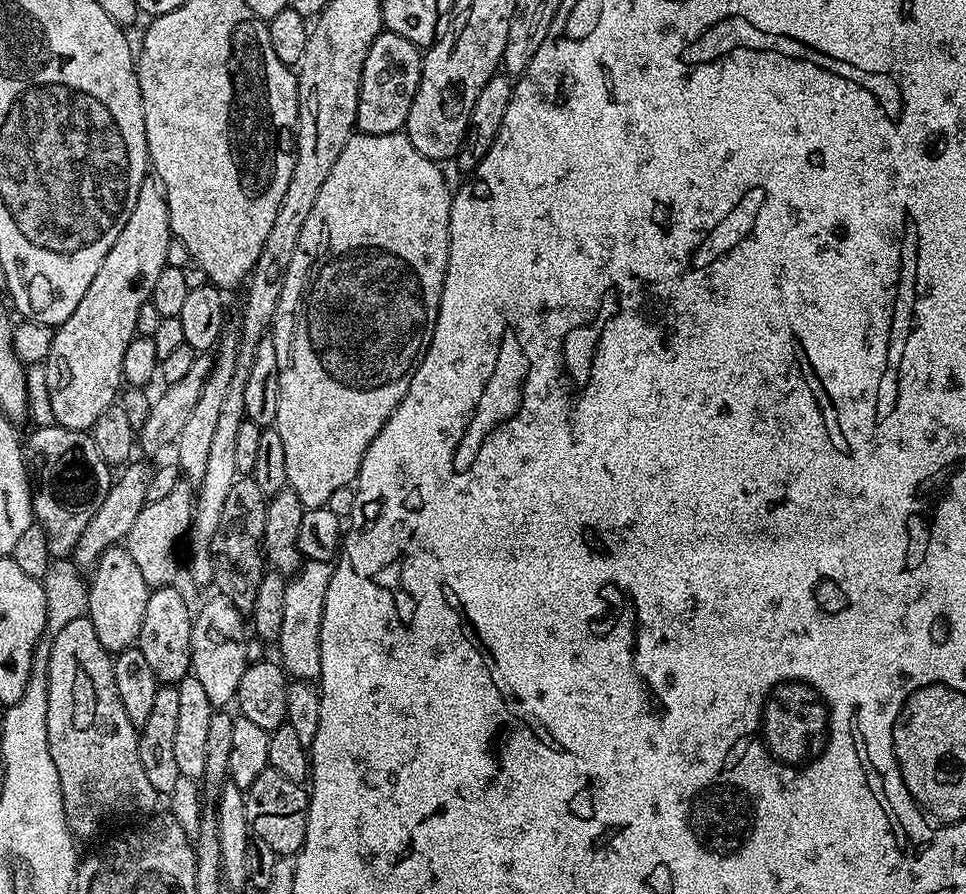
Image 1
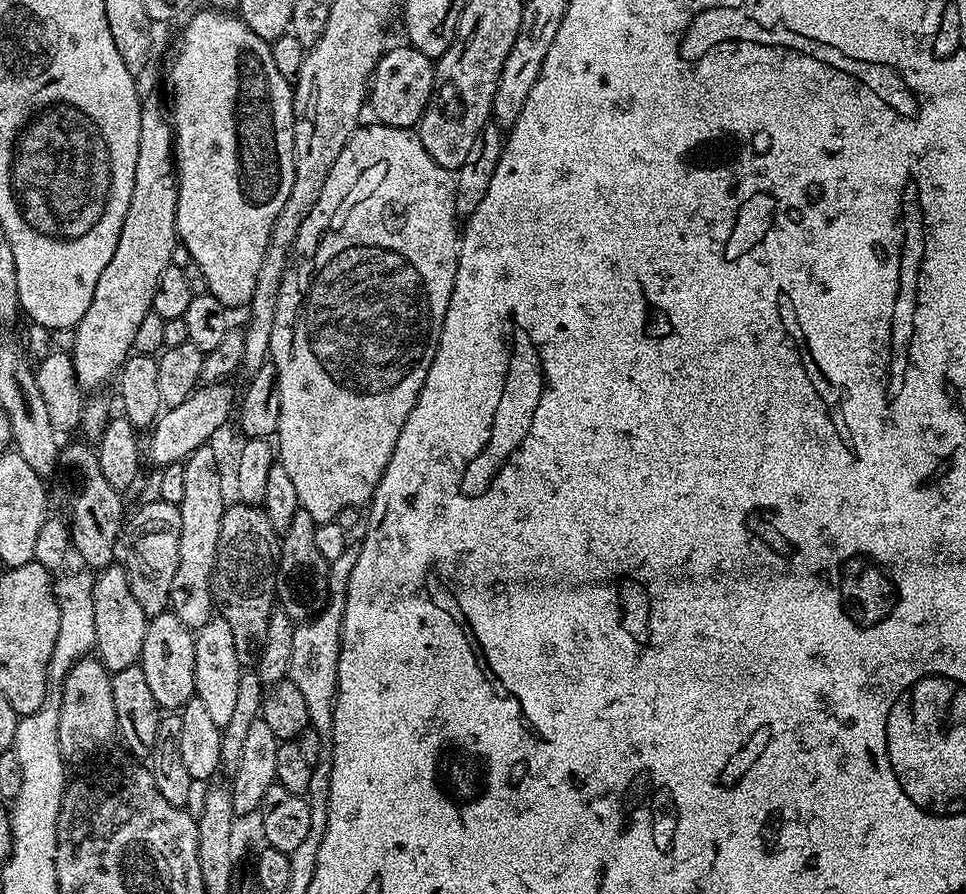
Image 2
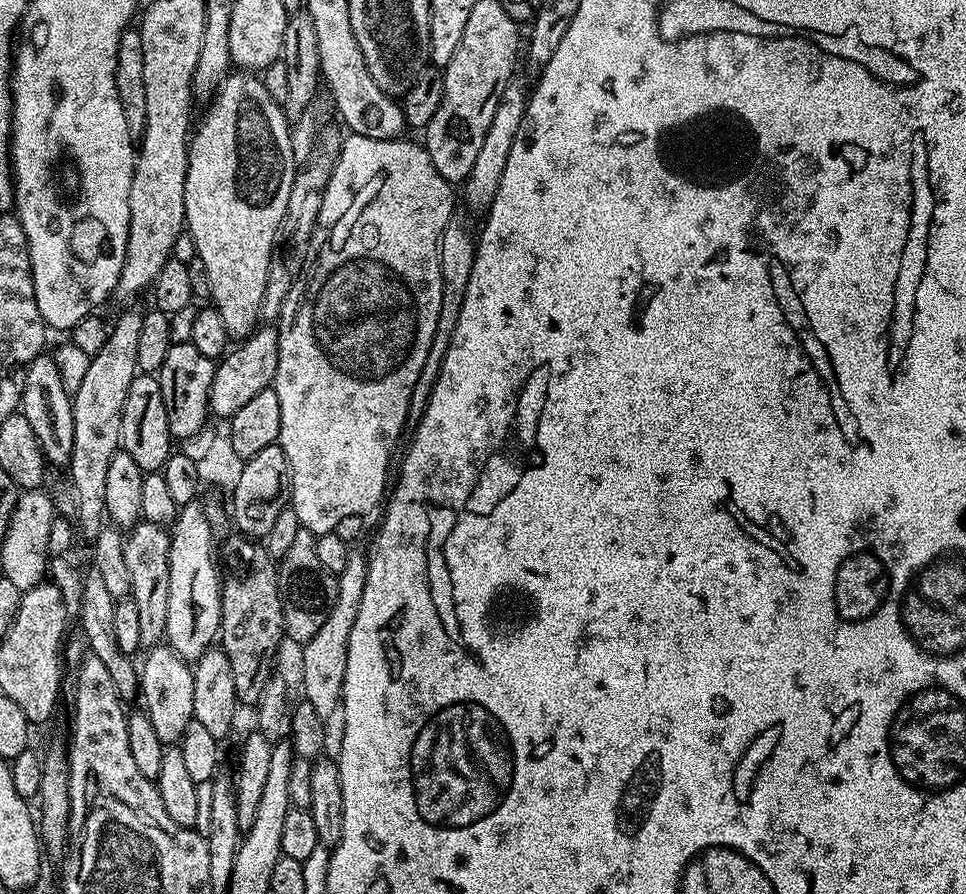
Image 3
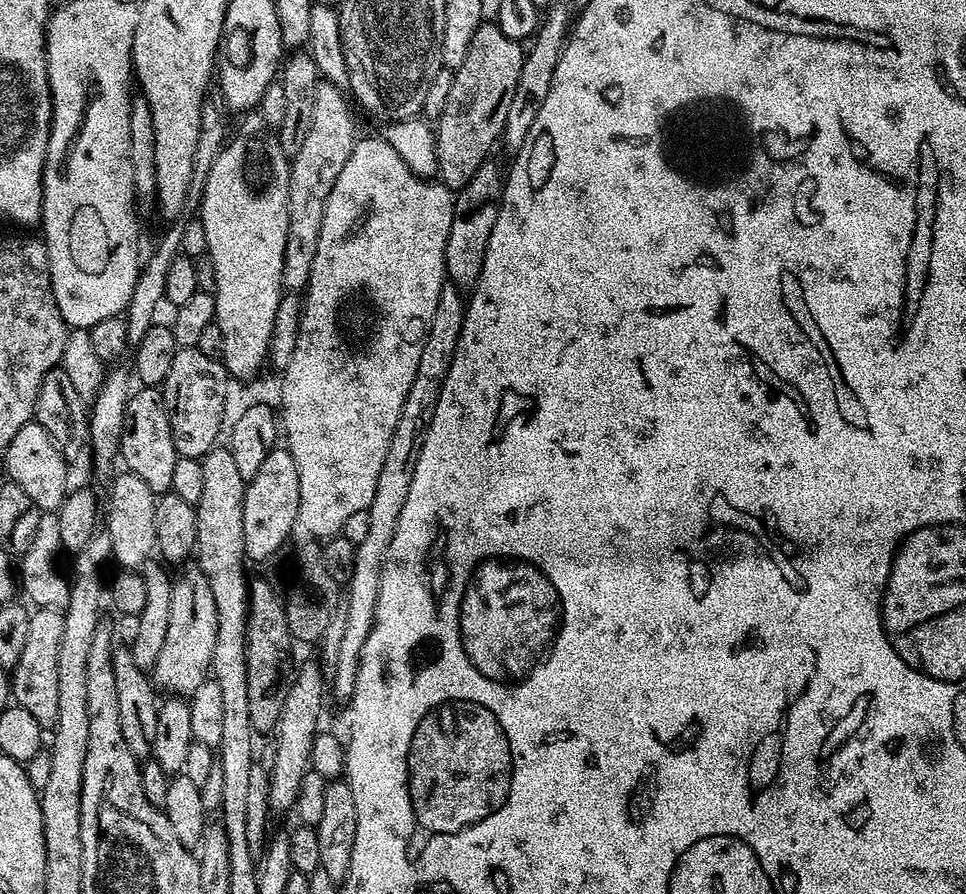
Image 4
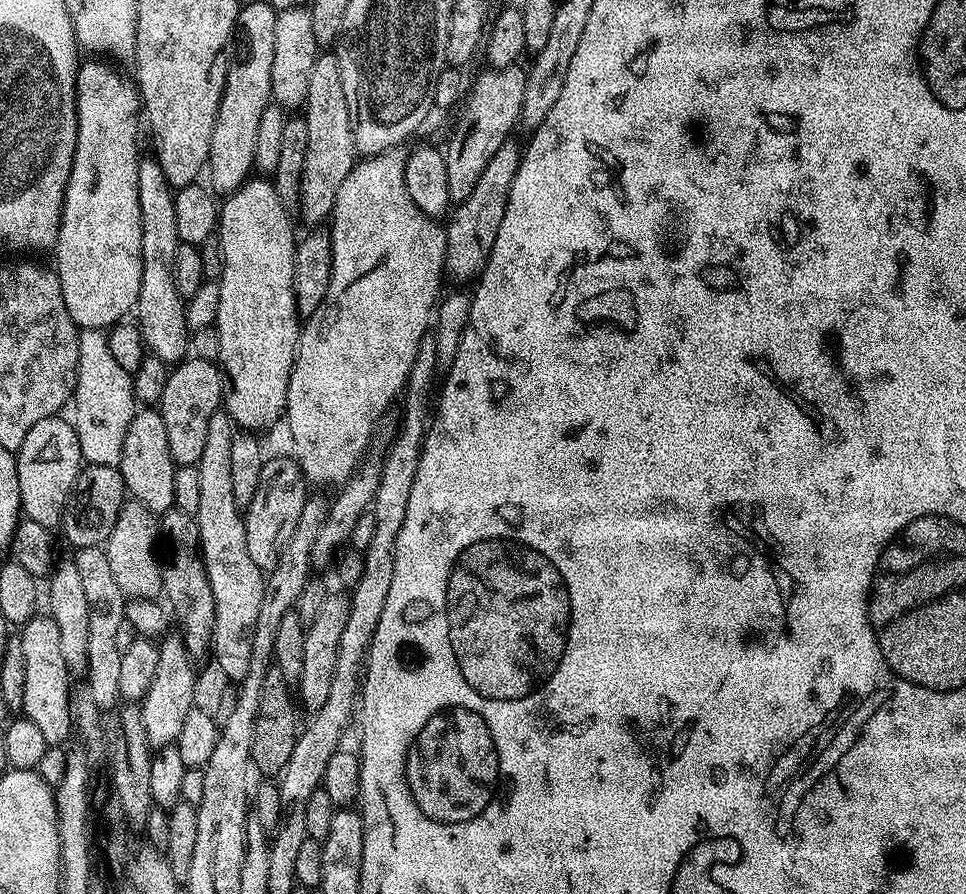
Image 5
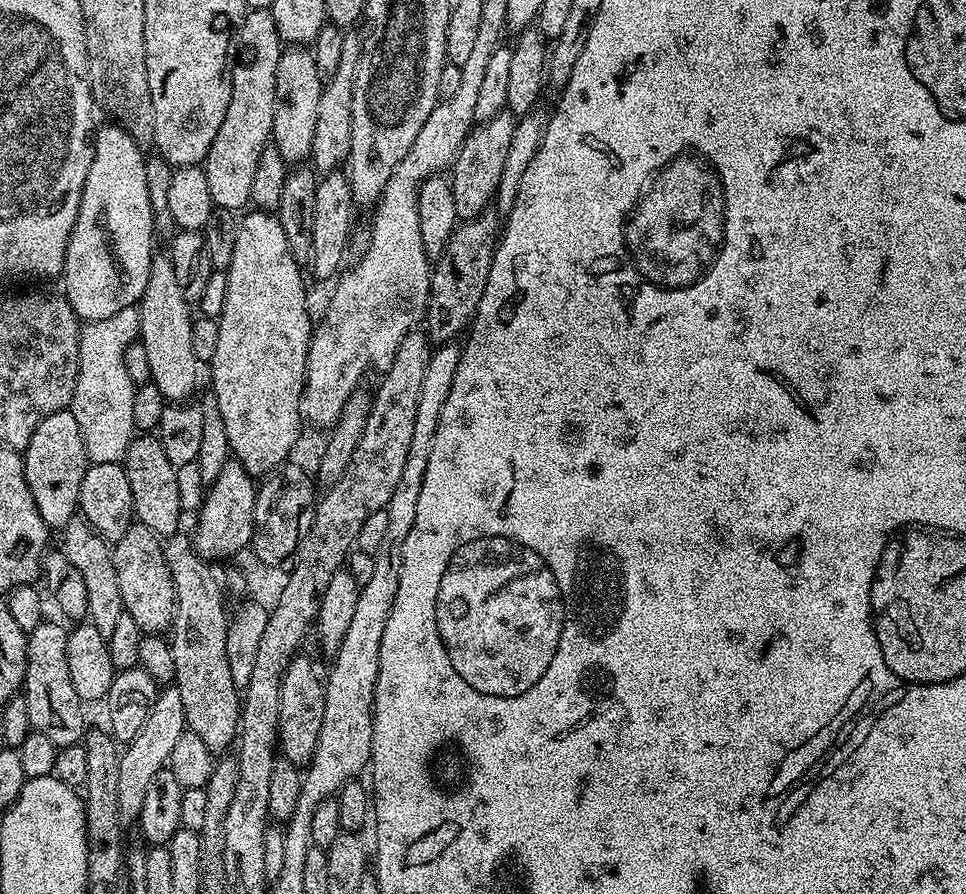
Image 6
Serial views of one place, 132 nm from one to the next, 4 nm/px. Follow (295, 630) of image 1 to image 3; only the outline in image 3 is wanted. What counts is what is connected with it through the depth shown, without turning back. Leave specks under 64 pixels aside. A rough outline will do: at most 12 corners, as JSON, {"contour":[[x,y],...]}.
{"contour":[[349,551],[322,630],[300,656],[303,699],[325,718],[344,694],[366,556]]}

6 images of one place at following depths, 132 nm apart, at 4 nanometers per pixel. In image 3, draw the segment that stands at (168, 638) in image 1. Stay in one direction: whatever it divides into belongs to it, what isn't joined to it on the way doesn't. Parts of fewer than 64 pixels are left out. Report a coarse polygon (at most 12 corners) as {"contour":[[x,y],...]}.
{"contour":[[161,642],[138,668],[154,731],[165,746],[194,714],[193,665]]}

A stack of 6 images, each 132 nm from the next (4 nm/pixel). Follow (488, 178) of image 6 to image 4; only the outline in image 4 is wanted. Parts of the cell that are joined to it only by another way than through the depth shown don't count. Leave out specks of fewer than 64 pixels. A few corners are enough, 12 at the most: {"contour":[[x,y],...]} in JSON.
{"contour":[[482,26],[435,121],[438,180],[493,155],[525,49]]}

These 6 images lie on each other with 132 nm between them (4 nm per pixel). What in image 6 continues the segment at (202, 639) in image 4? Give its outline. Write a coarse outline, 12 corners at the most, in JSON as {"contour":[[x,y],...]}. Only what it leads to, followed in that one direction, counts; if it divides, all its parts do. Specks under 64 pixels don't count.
{"contour":[[175,686],[120,752],[117,810],[135,825],[146,790],[186,731]]}

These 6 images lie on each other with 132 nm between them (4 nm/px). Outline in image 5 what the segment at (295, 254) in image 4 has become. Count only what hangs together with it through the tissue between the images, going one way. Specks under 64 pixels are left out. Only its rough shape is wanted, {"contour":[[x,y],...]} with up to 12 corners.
{"contour":[[317,55],[298,213],[329,219],[358,153],[342,66]]}

